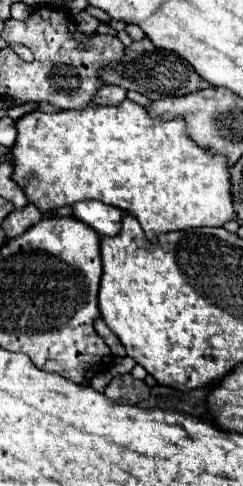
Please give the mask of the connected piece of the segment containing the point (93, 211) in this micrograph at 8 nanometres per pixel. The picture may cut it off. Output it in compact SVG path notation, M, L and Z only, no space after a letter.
M77 202L71 206L73 218L93 228L99 236L115 236L121 230L123 212L103 202Z

